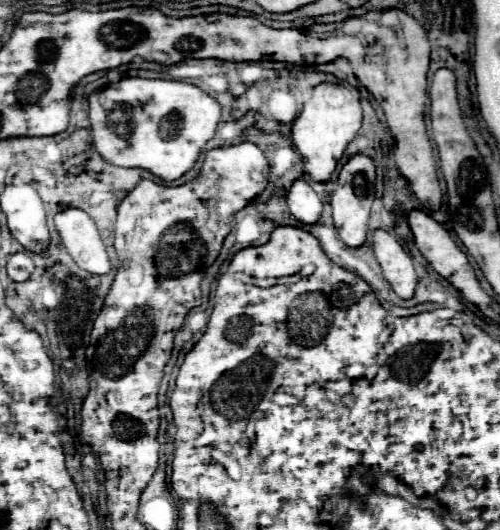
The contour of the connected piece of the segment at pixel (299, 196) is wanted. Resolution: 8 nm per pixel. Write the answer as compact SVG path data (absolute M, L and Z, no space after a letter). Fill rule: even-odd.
M295 181L293 187L287 193L287 205L291 215L303 223L303 225L313 225L321 217L321 199L319 195L303 181Z

